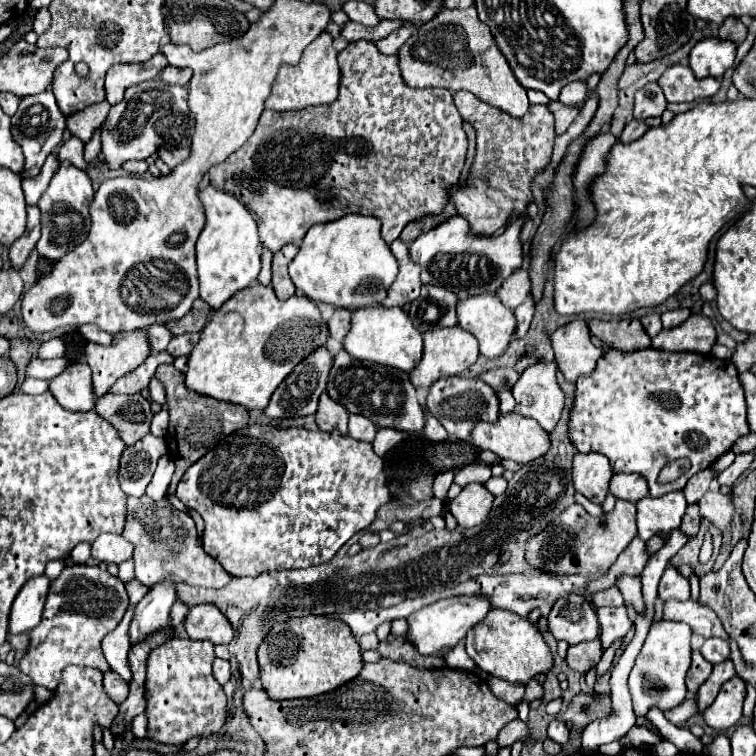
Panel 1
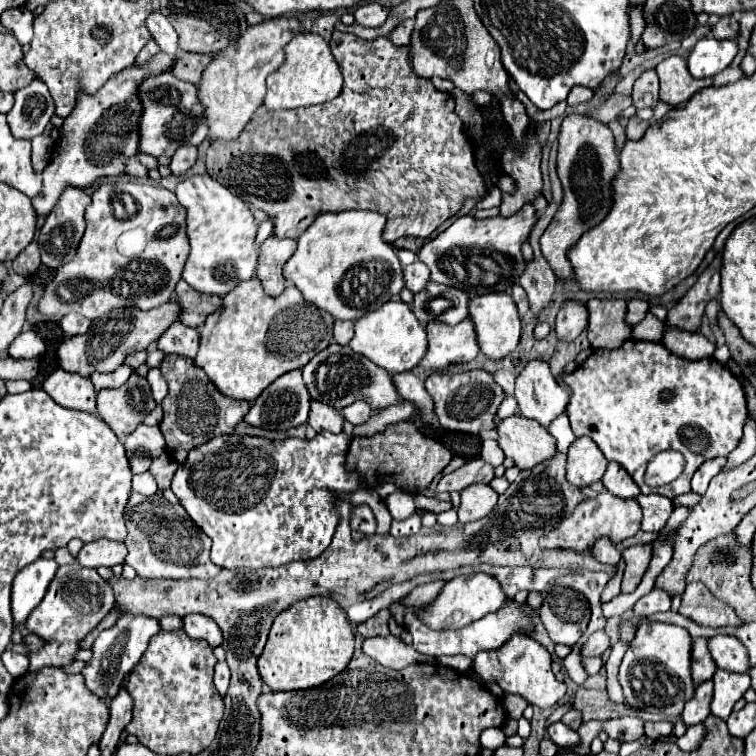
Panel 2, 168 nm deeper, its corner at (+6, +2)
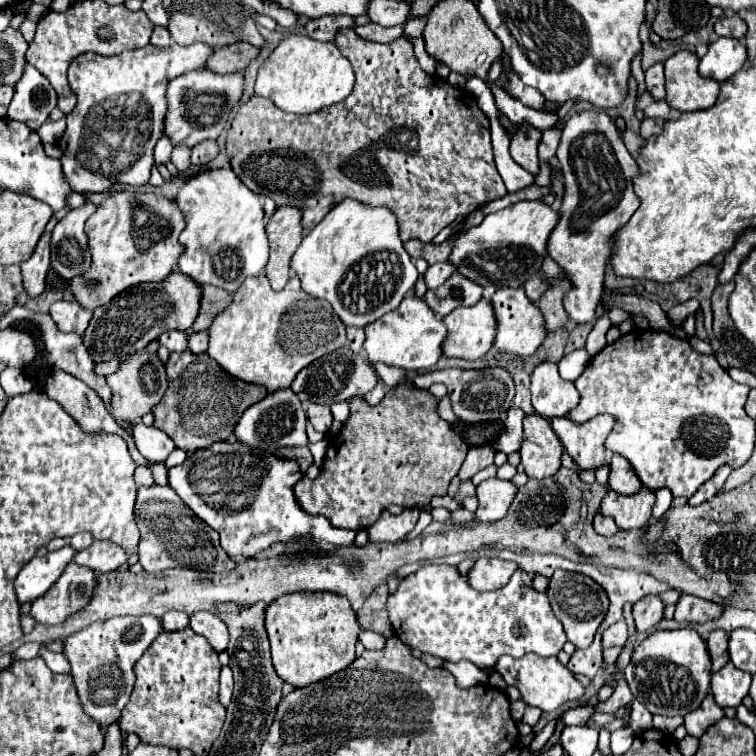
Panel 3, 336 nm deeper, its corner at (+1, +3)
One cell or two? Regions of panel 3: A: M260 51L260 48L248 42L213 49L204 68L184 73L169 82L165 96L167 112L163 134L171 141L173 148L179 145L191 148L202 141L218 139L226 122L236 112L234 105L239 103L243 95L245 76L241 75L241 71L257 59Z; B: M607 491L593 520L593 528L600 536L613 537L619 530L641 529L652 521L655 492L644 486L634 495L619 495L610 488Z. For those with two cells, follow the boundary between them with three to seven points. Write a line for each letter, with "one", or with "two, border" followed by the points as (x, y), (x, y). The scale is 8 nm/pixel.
A: two, border (204, 68), (222, 74), (235, 71), (240, 72)
B: two, border (598, 512), (609, 516), (619, 529)

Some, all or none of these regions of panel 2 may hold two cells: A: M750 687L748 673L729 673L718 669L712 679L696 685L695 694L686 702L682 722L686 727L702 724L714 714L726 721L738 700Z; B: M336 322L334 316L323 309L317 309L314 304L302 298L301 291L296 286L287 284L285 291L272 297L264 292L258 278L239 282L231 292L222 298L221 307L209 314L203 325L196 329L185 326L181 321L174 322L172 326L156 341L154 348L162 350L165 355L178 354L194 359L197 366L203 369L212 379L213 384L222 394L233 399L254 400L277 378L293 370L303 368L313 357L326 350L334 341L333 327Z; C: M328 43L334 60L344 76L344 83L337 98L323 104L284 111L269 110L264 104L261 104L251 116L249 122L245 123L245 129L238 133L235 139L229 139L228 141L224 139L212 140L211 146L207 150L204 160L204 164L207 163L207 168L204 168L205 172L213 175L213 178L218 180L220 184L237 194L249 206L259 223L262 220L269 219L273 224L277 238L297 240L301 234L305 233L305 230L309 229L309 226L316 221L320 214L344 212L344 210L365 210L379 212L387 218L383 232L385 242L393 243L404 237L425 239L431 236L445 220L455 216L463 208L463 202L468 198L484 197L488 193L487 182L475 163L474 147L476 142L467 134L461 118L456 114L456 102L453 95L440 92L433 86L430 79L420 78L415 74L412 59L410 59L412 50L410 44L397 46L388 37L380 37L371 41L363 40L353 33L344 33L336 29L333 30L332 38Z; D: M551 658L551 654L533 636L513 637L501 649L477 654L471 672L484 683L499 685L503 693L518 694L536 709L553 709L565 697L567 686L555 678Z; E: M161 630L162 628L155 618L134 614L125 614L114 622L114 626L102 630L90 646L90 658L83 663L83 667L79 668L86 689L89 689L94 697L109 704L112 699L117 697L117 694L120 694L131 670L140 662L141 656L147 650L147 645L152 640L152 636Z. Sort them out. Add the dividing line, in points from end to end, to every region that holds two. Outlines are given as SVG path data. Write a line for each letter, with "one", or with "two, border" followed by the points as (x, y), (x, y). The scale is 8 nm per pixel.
A: two, border (712, 679), (713, 690), (709, 707), (711, 713)
B: two, border (198, 329), (199, 345), (194, 359)
C: one
D: one
E: one

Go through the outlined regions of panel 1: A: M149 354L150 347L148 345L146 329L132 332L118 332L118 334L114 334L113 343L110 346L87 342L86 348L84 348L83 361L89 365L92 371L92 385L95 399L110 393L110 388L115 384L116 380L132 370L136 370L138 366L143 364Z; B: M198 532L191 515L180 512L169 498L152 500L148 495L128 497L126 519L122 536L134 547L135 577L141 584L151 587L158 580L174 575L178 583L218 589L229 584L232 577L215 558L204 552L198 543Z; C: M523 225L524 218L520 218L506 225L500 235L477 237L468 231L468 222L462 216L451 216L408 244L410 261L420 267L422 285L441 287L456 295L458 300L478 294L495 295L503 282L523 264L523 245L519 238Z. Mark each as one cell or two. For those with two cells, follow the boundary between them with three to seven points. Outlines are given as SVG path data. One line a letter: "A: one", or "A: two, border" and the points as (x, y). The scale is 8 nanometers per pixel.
A: one
B: one
C: one

